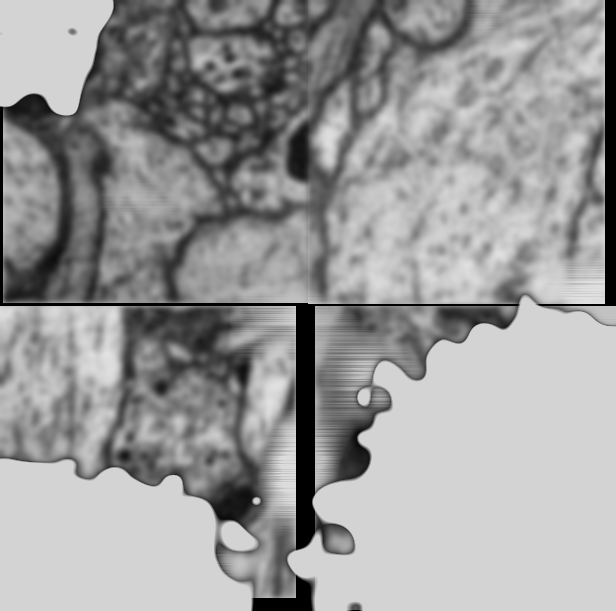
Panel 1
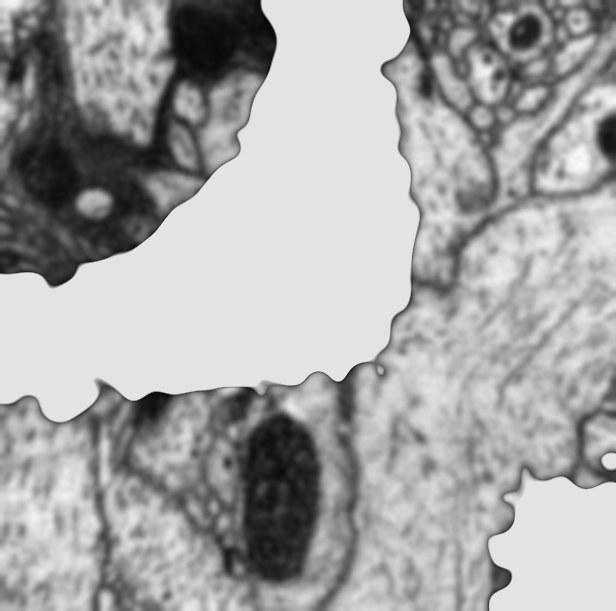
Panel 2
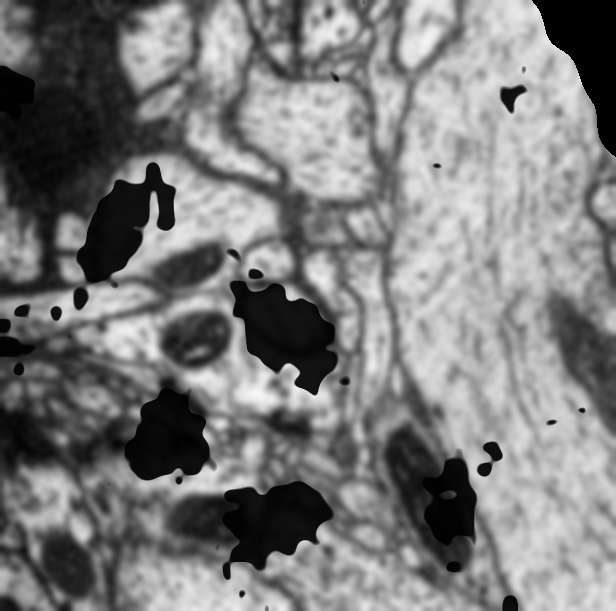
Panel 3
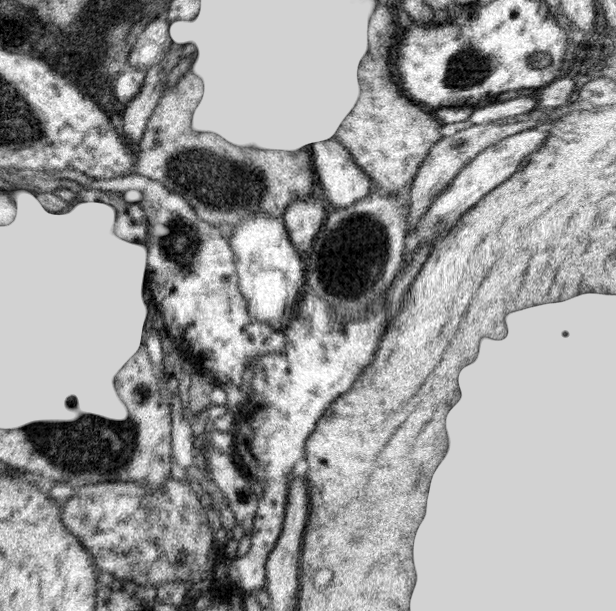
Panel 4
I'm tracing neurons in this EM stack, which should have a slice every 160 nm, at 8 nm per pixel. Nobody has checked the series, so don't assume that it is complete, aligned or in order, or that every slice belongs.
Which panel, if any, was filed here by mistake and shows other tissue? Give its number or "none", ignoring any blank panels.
none

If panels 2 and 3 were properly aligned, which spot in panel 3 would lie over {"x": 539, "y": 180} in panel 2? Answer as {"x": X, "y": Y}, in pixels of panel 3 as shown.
{"x": 419, "y": 60}

